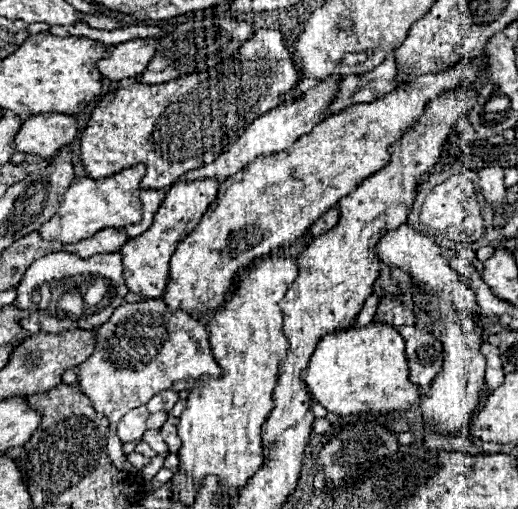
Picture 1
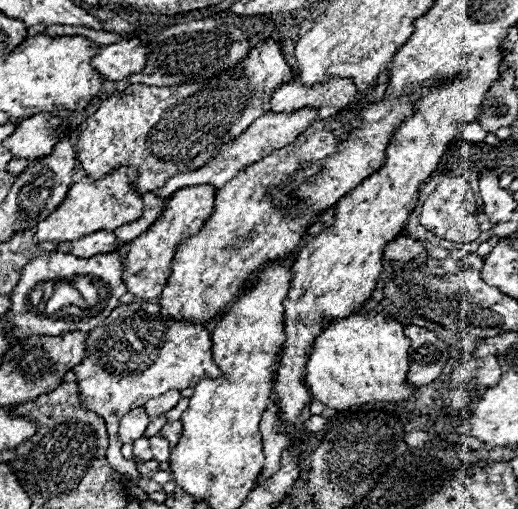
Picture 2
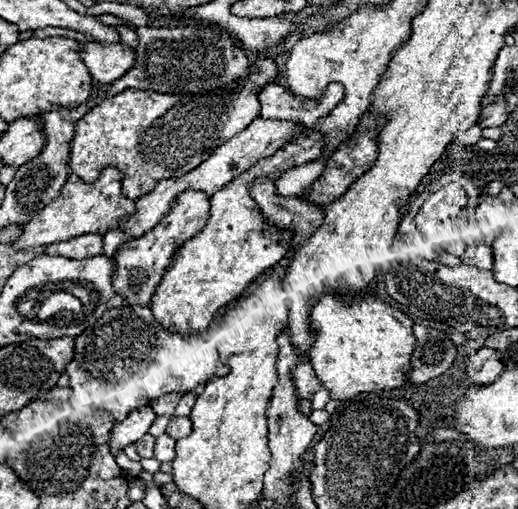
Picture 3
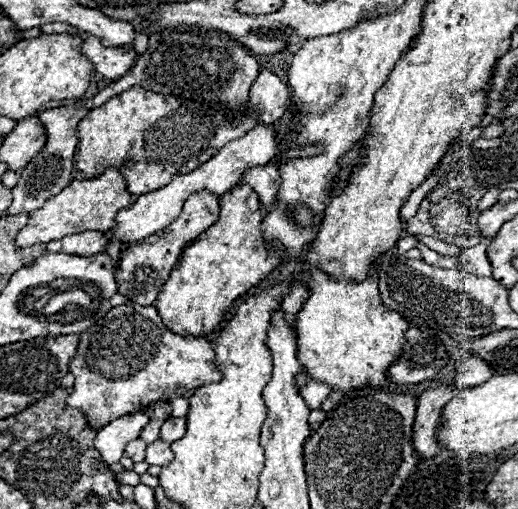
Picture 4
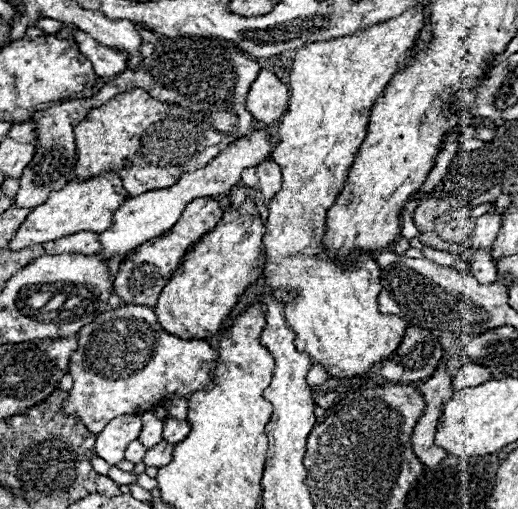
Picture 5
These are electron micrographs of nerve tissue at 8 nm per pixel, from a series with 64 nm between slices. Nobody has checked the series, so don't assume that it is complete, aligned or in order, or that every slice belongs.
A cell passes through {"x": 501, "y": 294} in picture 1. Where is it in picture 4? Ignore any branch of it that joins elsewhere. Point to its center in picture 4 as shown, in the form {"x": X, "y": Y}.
{"x": 508, "y": 245}

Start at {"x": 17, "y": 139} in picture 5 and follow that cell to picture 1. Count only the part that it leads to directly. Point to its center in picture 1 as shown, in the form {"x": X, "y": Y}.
{"x": 42, "y": 136}

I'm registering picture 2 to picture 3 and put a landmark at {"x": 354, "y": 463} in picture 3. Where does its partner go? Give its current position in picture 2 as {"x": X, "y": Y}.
{"x": 348, "y": 466}

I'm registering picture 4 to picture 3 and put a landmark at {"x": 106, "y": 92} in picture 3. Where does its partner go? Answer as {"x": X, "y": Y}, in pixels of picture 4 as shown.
{"x": 112, "y": 89}

